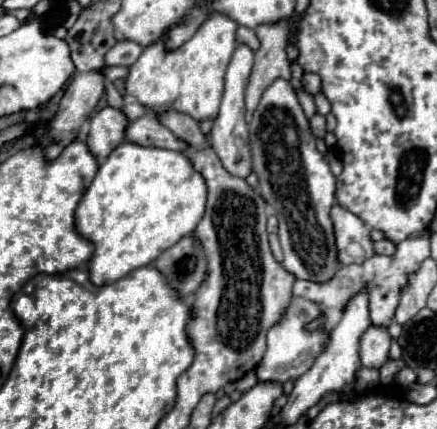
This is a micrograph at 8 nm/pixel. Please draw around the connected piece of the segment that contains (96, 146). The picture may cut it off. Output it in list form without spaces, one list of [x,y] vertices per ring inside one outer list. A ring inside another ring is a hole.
[[[104,108],[100,110],[92,122],[88,132],[88,146],[96,154],[96,158],[102,162],[118,144],[126,140],[126,114],[118,108]]]

